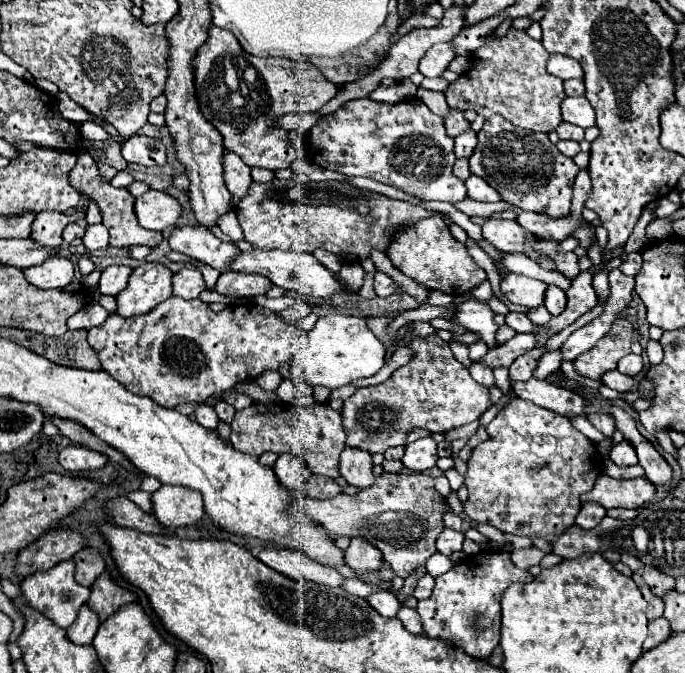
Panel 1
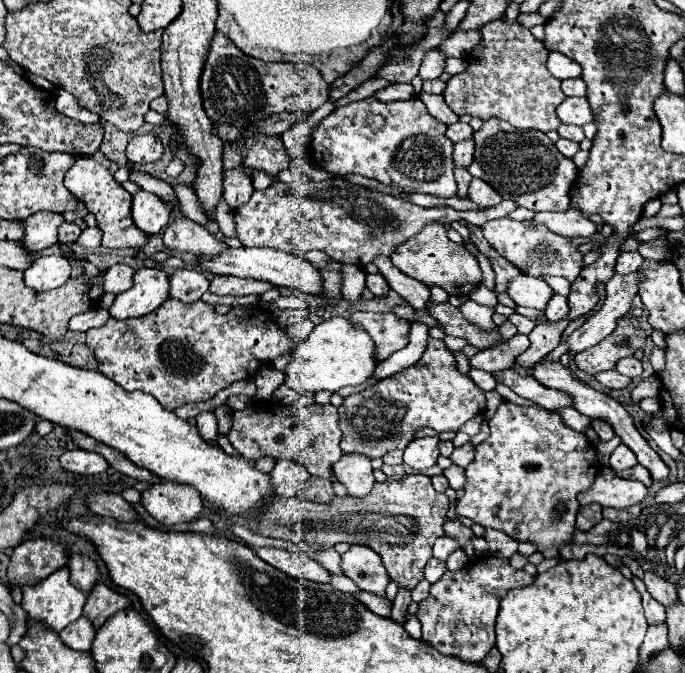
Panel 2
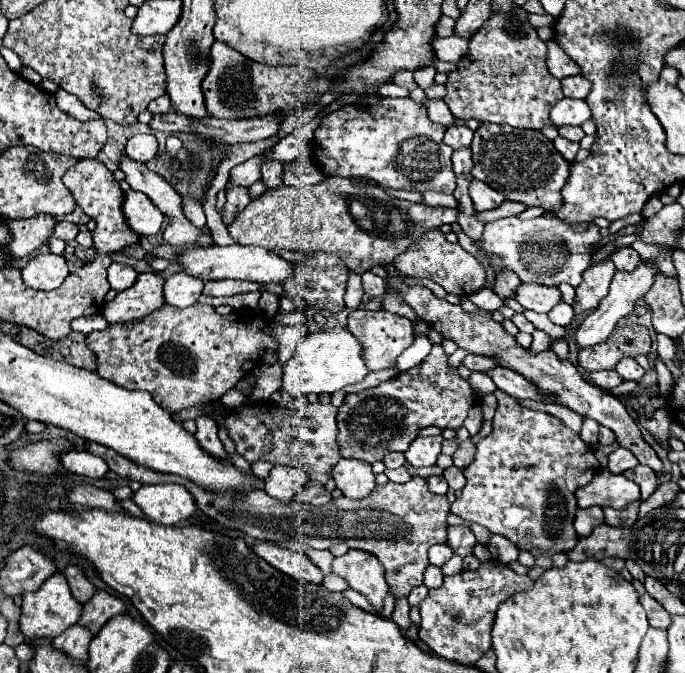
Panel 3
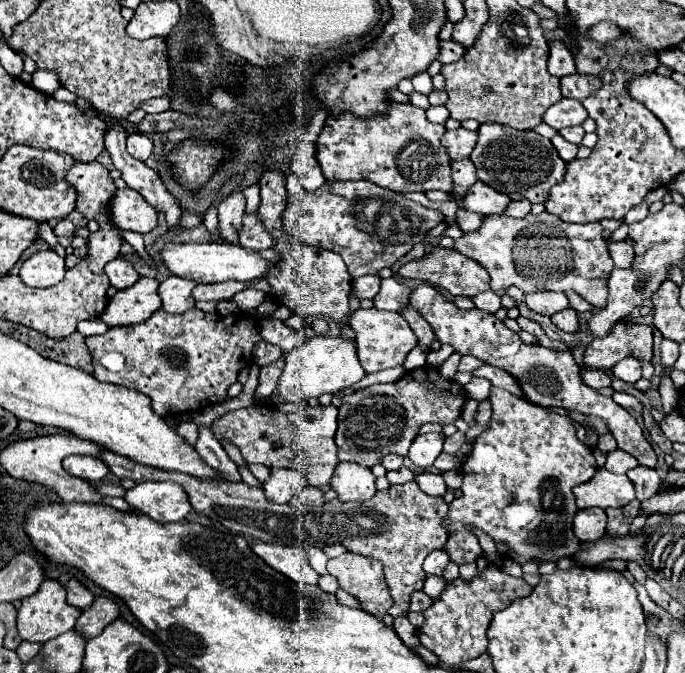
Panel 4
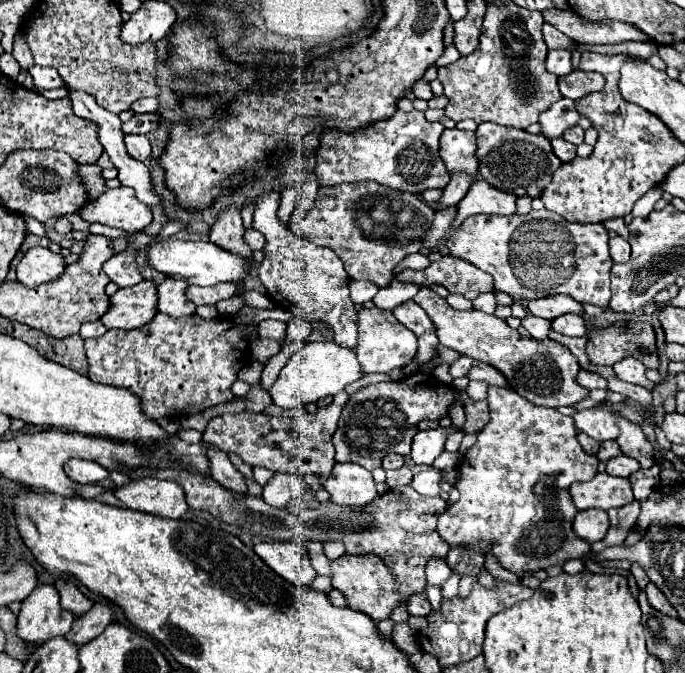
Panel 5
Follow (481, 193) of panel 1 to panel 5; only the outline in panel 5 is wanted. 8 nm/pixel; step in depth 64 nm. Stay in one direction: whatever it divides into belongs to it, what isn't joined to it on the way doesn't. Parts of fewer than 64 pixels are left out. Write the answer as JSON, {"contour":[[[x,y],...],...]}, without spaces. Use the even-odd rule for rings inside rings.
{"contour":[[[476,180],[464,200],[458,204],[458,214],[453,222],[453,228],[458,228],[468,216],[474,214],[504,214],[510,216],[516,212],[516,196],[500,192],[490,186],[486,180]]]}

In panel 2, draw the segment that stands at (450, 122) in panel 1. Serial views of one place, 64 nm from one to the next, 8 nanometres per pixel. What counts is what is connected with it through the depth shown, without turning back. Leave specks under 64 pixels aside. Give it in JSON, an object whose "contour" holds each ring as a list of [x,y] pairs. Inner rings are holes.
{"contour":[[[454,122],[446,130],[446,138],[450,138],[452,142],[464,140],[464,138],[472,138],[472,134],[474,134],[474,130],[470,128],[470,124],[464,124],[464,122]]]}

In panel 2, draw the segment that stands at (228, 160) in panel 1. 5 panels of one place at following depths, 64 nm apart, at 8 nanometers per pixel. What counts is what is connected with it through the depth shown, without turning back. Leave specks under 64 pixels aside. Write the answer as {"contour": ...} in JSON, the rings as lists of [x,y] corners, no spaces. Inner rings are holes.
{"contour":[[[242,164],[224,172],[224,200],[228,202],[228,206],[232,210],[236,210],[244,202],[248,202],[252,192],[254,192],[252,178],[246,176]]]}

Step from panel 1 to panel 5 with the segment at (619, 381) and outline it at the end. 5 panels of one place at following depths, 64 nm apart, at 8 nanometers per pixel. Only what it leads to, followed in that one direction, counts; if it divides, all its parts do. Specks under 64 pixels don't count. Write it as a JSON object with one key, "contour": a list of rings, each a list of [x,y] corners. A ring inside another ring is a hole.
{"contour":[[[580,370],[576,380],[578,380],[578,384],[580,384],[580,386],[584,386],[584,388],[588,388],[588,390],[594,390],[594,388],[608,388],[606,378],[602,378],[602,376],[600,376],[600,374],[596,374],[596,372]]]}

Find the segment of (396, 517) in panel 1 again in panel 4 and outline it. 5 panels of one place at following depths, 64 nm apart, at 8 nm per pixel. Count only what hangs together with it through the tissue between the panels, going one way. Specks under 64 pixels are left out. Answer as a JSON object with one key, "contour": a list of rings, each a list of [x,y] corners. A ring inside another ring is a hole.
{"contour":[[[102,450],[100,458],[104,460],[104,464],[118,476],[118,478],[130,478],[134,482],[148,482],[148,480],[156,480],[156,482],[176,482],[180,484],[190,498],[190,504],[194,506],[196,512],[222,522],[226,528],[230,528],[232,532],[240,532],[244,536],[252,536],[256,540],[262,542],[282,542],[282,544],[304,544],[304,546],[316,546],[316,548],[324,548],[328,544],[344,544],[350,552],[358,552],[364,556],[372,556],[376,560],[380,560],[384,564],[384,574],[386,574],[386,582],[392,594],[392,608],[388,610],[390,616],[400,616],[408,612],[408,602],[410,602],[410,594],[414,590],[420,590],[424,586],[424,578],[426,572],[422,568],[424,558],[428,556],[428,552],[436,550],[436,548],[444,548],[446,540],[448,540],[448,532],[444,532],[444,514],[448,514],[448,504],[444,502],[442,496],[428,496],[420,490],[418,482],[406,482],[406,484],[398,484],[398,486],[390,486],[388,490],[378,490],[376,496],[372,496],[372,500],[364,500],[360,504],[356,502],[340,502],[340,500],[330,500],[326,504],[322,504],[320,508],[310,508],[306,514],[302,514],[300,510],[296,510],[290,504],[272,504],[270,500],[266,500],[264,490],[256,488],[256,486],[248,486],[244,482],[224,482],[224,480],[198,480],[192,478],[188,474],[180,474],[180,472],[166,472],[166,470],[158,470],[152,466],[142,466],[126,456],[118,456],[110,450]]]}

